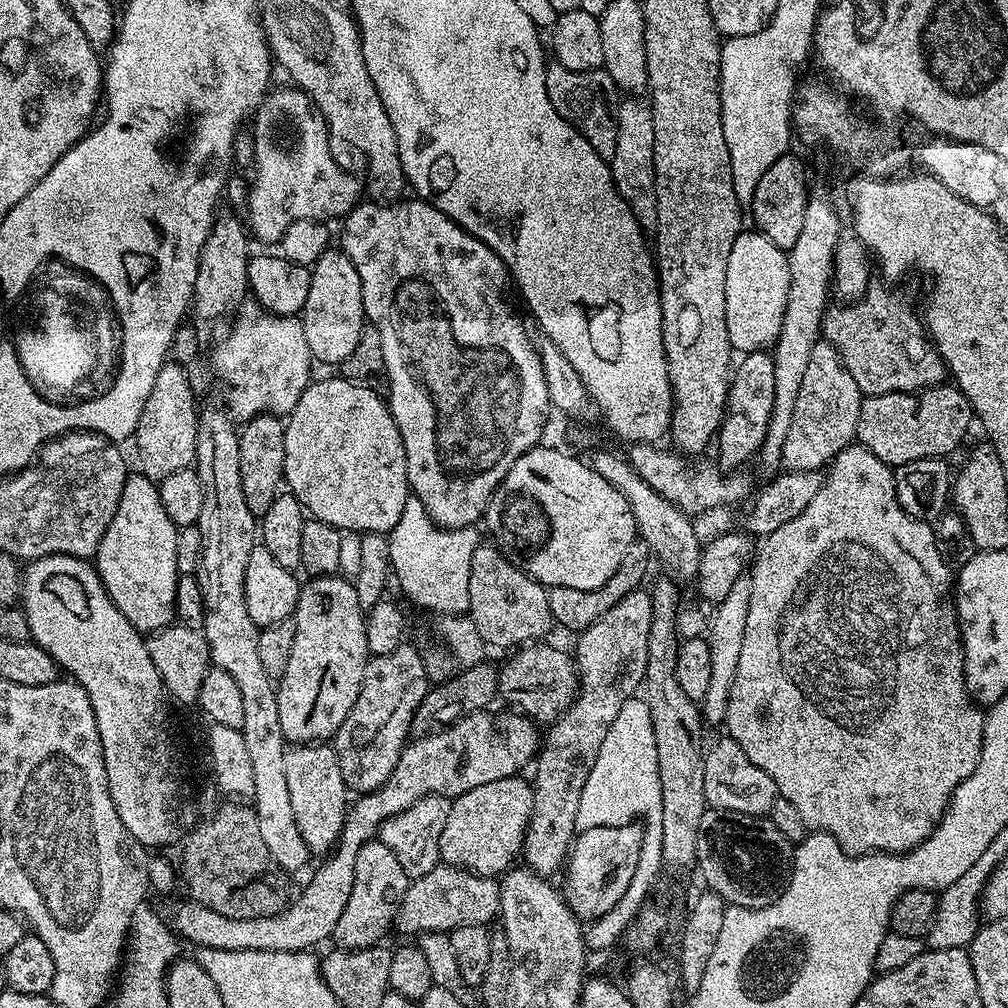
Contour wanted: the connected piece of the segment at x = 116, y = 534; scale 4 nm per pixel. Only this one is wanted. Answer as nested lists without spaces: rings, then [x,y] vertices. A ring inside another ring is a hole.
[[[143,474],[129,475],[122,486],[122,496],[118,498],[118,508],[114,510],[114,518],[110,518],[110,526],[106,526],[106,534],[102,534],[102,542],[94,557],[94,567],[109,598],[118,606],[120,613],[142,634],[160,632],[176,620],[176,523],[166,514],[162,507],[162,498],[157,481]]]

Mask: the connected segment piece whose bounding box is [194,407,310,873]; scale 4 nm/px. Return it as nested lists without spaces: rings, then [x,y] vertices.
[[[201,407],[196,421],[194,467],[202,482],[199,525],[204,543],[198,569],[204,599],[202,631],[212,655],[211,663],[226,670],[242,693],[243,721],[239,730],[246,738],[246,750],[254,769],[250,804],[256,813],[258,834],[262,834],[262,842],[266,842],[273,864],[285,873],[296,872],[310,859],[310,853],[306,842],[302,842],[302,834],[298,834],[294,810],[290,810],[284,758],[286,741],[282,722],[278,722],[277,685],[262,666],[258,655],[260,629],[254,618],[250,618],[250,610],[246,610],[246,562],[250,562],[250,554],[258,547],[258,520],[252,515],[250,506],[246,506],[246,498],[242,498],[237,425],[233,417],[220,408]]]

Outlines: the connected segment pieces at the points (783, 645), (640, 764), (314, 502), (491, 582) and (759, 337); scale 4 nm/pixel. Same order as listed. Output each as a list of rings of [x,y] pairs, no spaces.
[[[849,446],[842,449],[832,459],[824,478],[824,485],[818,490],[818,494],[814,494],[814,498],[810,498],[810,506],[806,506],[806,510],[802,510],[802,514],[798,514],[798,518],[790,518],[790,522],[778,526],[778,530],[774,530],[774,534],[765,536],[759,541],[750,565],[750,575],[752,589],[750,590],[750,614],[746,618],[746,638],[742,638],[742,654],[738,657],[738,670],[734,670],[734,686],[730,686],[730,698],[724,715],[727,735],[731,736],[734,742],[738,742],[738,746],[742,746],[742,750],[746,750],[746,758],[750,758],[750,762],[754,762],[754,766],[762,766],[762,770],[766,770],[766,774],[770,774],[770,778],[774,778],[777,793],[785,796],[790,802],[790,806],[794,806],[794,810],[798,810],[805,829],[830,834],[844,847],[845,852],[854,856],[871,854],[875,851],[899,854],[917,848],[923,840],[927,840],[939,824],[941,816],[948,809],[948,803],[954,790],[966,778],[970,778],[974,766],[978,766],[978,758],[982,754],[982,726],[985,718],[981,705],[977,704],[968,694],[964,677],[964,643],[960,640],[960,622],[956,619],[954,572],[938,550],[933,525],[927,520],[919,520],[906,514],[906,510],[902,510],[902,506],[898,506],[894,472],[886,462],[882,462],[882,458],[874,458],[874,454],[870,454],[870,450],[865,448]]]
[[[629,698],[608,728],[590,778],[582,786],[576,826],[585,832],[607,824],[630,824],[639,821],[643,812],[658,814],[661,810],[662,786],[658,782],[658,750],[654,746],[650,706],[643,698]]]
[[[343,378],[336,380],[320,380],[309,383],[308,389],[298,398],[298,406],[287,416],[284,426],[286,434],[286,462],[284,463],[284,479],[287,491],[298,498],[298,502],[304,507],[305,513],[313,520],[321,520],[330,526],[346,532],[391,532],[394,526],[398,526],[398,518],[402,518],[402,509],[410,498],[408,487],[408,471],[406,470],[406,450],[402,442],[402,434],[392,417],[392,410],[388,407],[385,397],[378,392],[371,392],[354,382]]]
[[[495,543],[492,544],[477,544],[471,562],[467,615],[474,622],[478,634],[485,645],[492,647],[493,644],[496,648],[507,650],[547,637],[544,635],[554,628],[548,588],[529,576],[517,561],[505,555]]]
[[[744,230],[738,238],[734,238],[734,246],[730,249],[730,258],[726,262],[726,330],[730,333],[730,342],[737,353],[763,352],[775,345],[778,334],[782,334],[782,318],[786,314],[786,298],[790,294],[790,266],[788,265],[788,253],[785,249],[774,246],[770,238],[766,238],[755,230]]]

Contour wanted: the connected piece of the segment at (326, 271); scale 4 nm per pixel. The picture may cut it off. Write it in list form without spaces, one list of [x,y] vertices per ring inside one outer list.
[[[329,250],[318,258],[318,262],[311,267],[310,294],[306,294],[306,306],[302,313],[306,342],[310,342],[313,361],[339,366],[346,358],[350,358],[354,346],[358,346],[358,338],[362,334],[366,317],[362,302],[362,282],[358,278],[358,270],[354,270],[354,262],[343,250]]]

